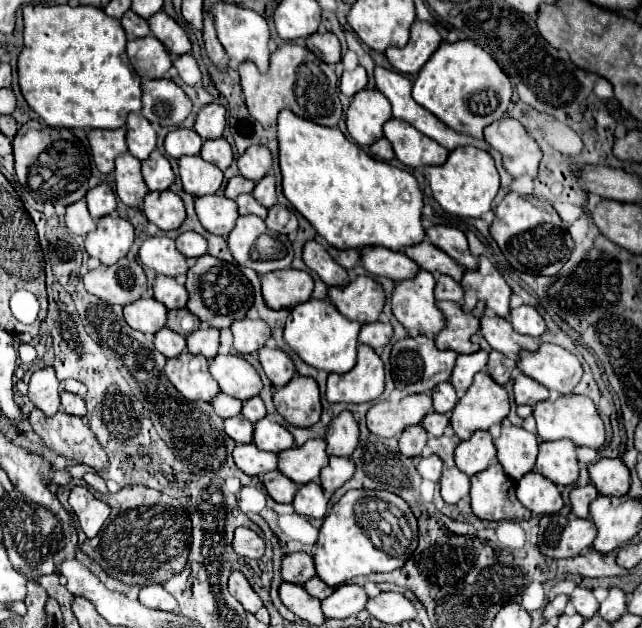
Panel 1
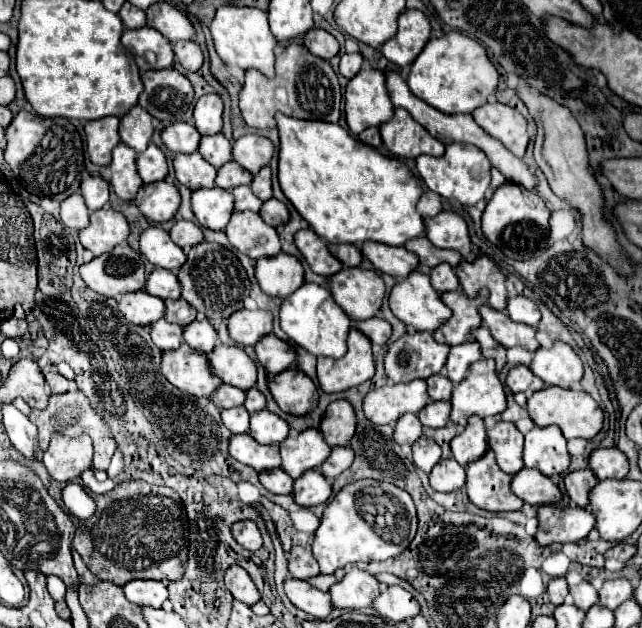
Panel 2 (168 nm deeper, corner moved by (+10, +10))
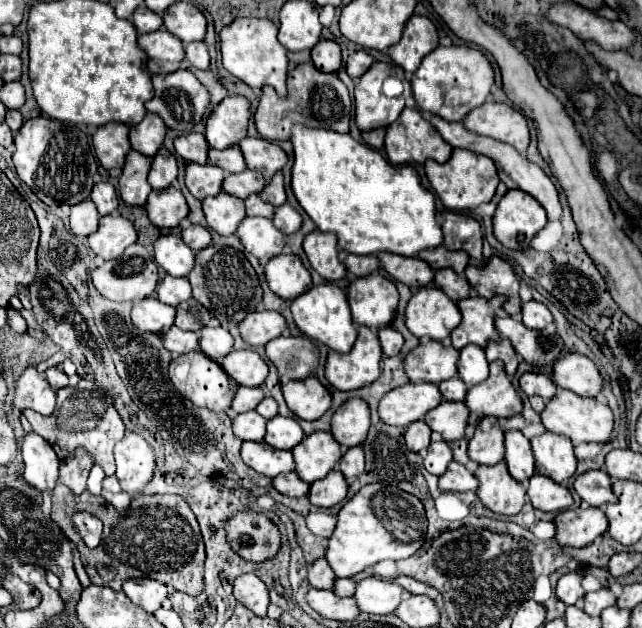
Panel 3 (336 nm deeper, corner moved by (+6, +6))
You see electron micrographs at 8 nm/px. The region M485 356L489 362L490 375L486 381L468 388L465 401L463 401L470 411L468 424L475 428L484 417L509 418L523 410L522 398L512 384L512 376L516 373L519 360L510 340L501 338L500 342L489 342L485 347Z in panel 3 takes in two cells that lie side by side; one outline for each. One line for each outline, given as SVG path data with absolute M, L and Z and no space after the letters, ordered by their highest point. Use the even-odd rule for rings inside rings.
M501 338L500 342L489 342L485 347L485 356L489 363L501 360L507 374L511 377L515 375L519 360L510 340Z
M501 360L489 363L489 373L486 381L468 388L465 401L463 401L470 411L468 424L475 428L484 417L509 418L523 410L522 398L512 384L512 377L505 371L504 363Z

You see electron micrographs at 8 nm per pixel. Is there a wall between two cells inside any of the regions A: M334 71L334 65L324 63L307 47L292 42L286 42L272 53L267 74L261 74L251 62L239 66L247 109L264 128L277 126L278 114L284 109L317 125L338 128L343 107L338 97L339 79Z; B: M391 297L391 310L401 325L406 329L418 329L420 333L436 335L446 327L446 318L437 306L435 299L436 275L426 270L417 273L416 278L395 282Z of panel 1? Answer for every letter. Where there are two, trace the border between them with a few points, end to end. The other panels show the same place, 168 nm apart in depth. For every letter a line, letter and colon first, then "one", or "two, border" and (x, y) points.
A: one
B: one

